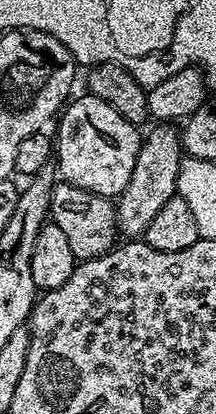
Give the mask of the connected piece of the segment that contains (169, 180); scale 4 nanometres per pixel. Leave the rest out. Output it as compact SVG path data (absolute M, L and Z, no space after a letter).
M156 126L152 133L145 135L140 142L138 150L138 162L134 162L134 174L130 174L130 182L126 182L126 190L122 190L116 205L116 226L119 235L124 238L143 237L146 226L150 226L150 221L170 202L170 198L177 195L176 187L178 186L178 170L182 159L182 136L179 131L176 132L172 126Z

